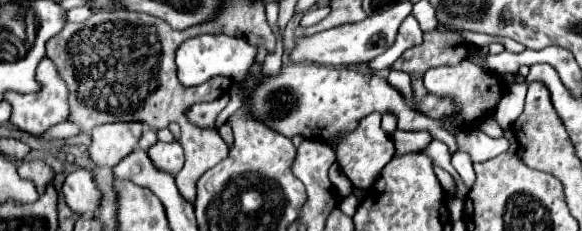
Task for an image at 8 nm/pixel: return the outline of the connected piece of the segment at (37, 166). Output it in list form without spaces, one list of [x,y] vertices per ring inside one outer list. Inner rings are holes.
[[[33,160],[33,162],[23,162],[19,166],[19,176],[31,180],[35,184],[37,192],[43,192],[45,190],[45,184],[49,180],[53,180],[53,170],[45,162]]]

